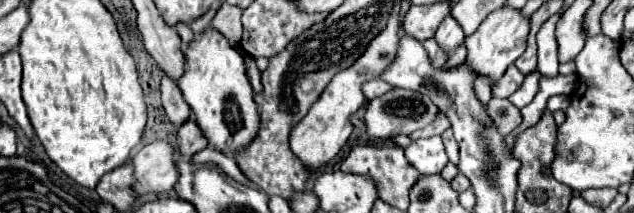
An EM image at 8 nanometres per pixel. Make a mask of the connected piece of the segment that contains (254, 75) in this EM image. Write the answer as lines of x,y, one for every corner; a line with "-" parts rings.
245,56
245,66
247,66
247,76
249,76
249,82
253,86
253,92
261,92
261,72
255,64
255,60
251,56

